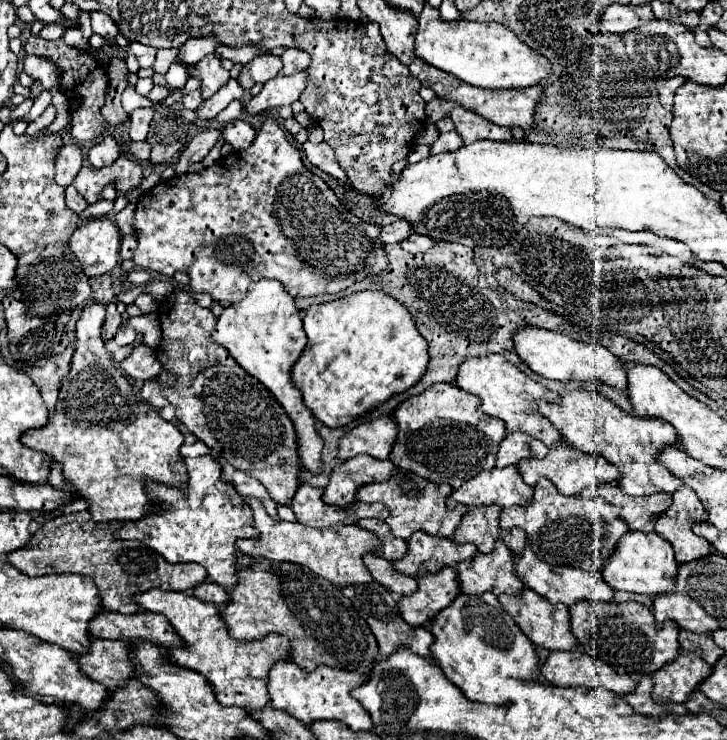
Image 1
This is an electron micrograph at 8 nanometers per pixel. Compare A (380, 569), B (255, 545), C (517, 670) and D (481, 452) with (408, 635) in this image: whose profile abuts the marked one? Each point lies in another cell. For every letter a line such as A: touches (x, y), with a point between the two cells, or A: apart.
A: touches (387, 588)
B: touches (358, 584)
C: touches (432, 644)
D: apart

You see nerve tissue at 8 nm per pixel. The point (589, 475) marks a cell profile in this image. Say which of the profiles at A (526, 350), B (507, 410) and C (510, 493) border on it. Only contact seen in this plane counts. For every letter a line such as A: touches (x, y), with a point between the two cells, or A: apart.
A: apart
B: touches (556, 443)
C: touches (522, 478)

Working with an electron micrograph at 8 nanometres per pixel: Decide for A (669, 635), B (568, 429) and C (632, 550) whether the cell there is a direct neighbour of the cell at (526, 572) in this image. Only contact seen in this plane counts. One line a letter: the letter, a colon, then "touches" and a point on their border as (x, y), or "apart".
A: touches (590, 600)
B: apart
C: touches (606, 582)

